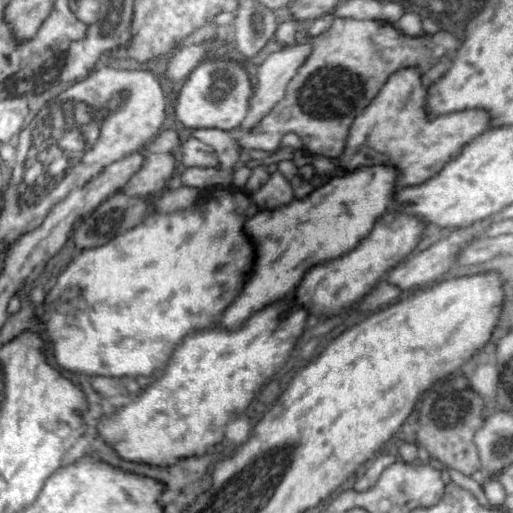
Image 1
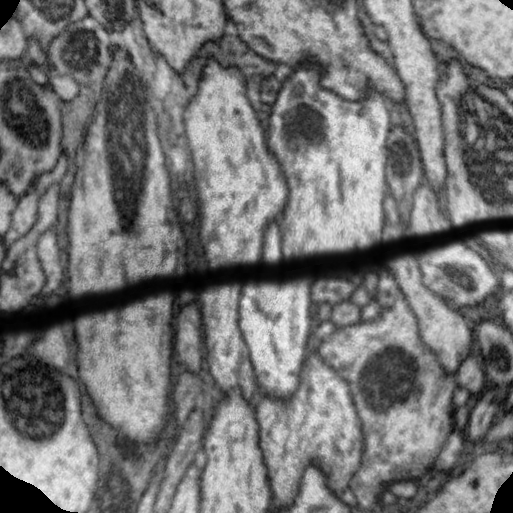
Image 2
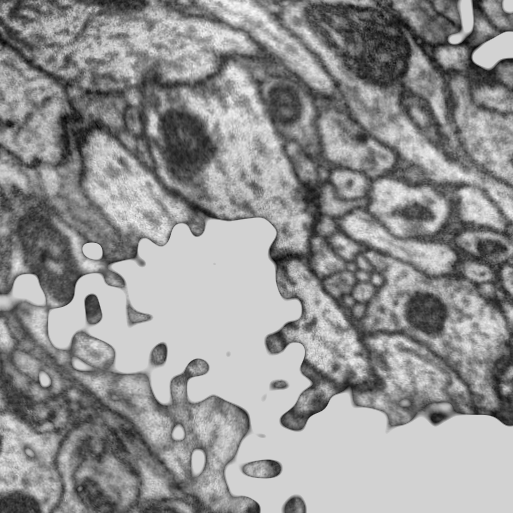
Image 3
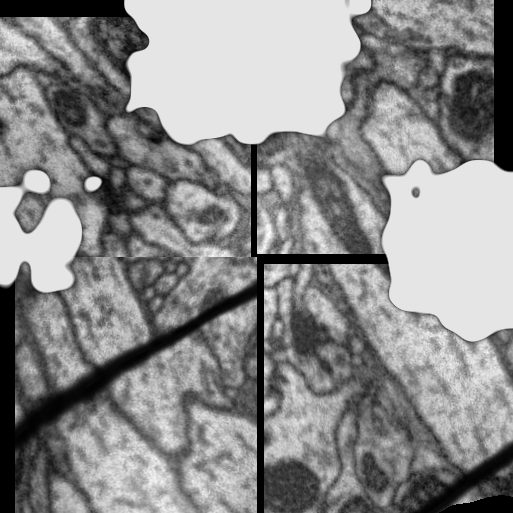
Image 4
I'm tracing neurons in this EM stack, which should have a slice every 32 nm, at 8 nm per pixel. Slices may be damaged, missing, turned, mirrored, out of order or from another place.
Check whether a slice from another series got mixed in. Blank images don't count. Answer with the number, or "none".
none

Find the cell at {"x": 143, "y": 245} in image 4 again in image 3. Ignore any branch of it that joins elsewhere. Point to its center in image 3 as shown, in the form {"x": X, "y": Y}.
{"x": 344, "y": 248}

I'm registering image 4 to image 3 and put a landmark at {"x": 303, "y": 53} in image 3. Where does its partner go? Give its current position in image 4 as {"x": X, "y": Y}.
{"x": 82, "y": 61}

